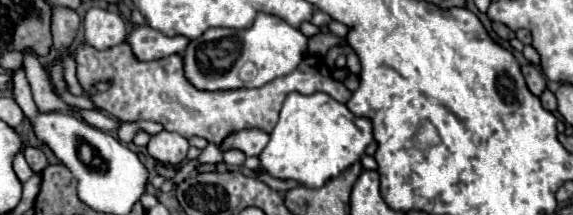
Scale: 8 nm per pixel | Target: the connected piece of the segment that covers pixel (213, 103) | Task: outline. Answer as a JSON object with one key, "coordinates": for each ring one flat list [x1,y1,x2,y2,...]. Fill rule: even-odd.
{"coordinates":[[126,42,106,52,98,52,92,46,82,46,76,52,76,62,78,82,84,88,84,94,96,104,96,108,104,108,110,116,122,122,158,122,164,126,164,130,178,132,184,138,202,136,208,142,214,142,216,146,220,146,230,134,246,128,260,128,264,132,270,132,274,128,274,122,278,122,282,102,290,92,326,92,340,104,348,102,348,98,352,96,352,92,346,88,344,100,344,84,336,82,332,74,328,78,328,66,318,56,304,58,294,72,276,78,264,84,262,88,240,88,224,92,194,90,194,86,190,86,190,82,186,82,182,74,182,58,178,54,154,62,138,62,134,54,130,54,130,46,126,46],[96,82,110,82,110,86,106,92,96,94,92,92]]}

